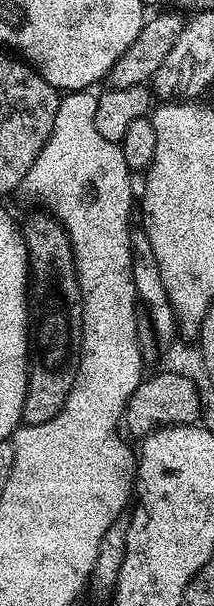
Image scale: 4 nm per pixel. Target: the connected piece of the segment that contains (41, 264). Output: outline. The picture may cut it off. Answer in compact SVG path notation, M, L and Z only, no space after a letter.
M34 210L26 221L21 221L22 237L30 259L30 282L28 285L28 307L32 313L32 331L30 342L30 369L28 370L28 386L22 407L22 424L43 424L52 422L56 414L68 402L68 394L74 385L78 373L78 363L82 353L82 299L76 274L76 262L72 242L64 230L64 226L45 210Z

